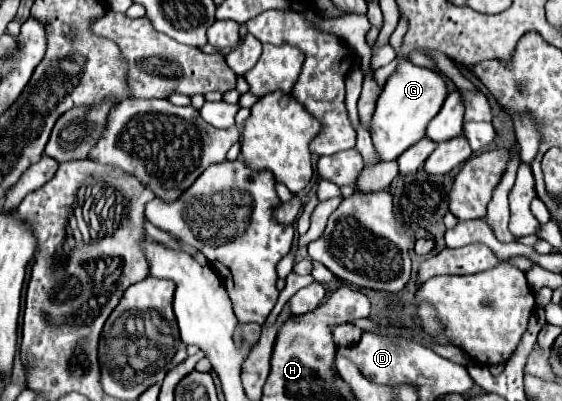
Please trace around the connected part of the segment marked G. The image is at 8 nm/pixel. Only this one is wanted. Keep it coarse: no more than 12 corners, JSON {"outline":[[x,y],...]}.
{"outline":[[401,63],[371,137],[381,161],[425,137],[447,95],[439,73]]}

